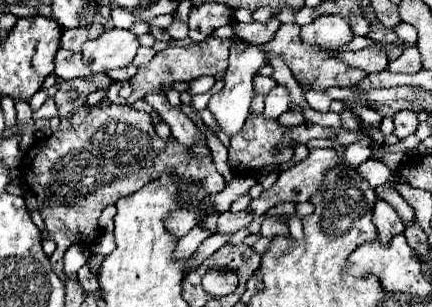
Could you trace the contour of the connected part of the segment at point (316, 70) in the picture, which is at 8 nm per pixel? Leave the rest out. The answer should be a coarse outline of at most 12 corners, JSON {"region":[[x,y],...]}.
{"region":[[281,24],[261,46],[281,54],[301,86],[349,88],[367,73],[307,44]]}

